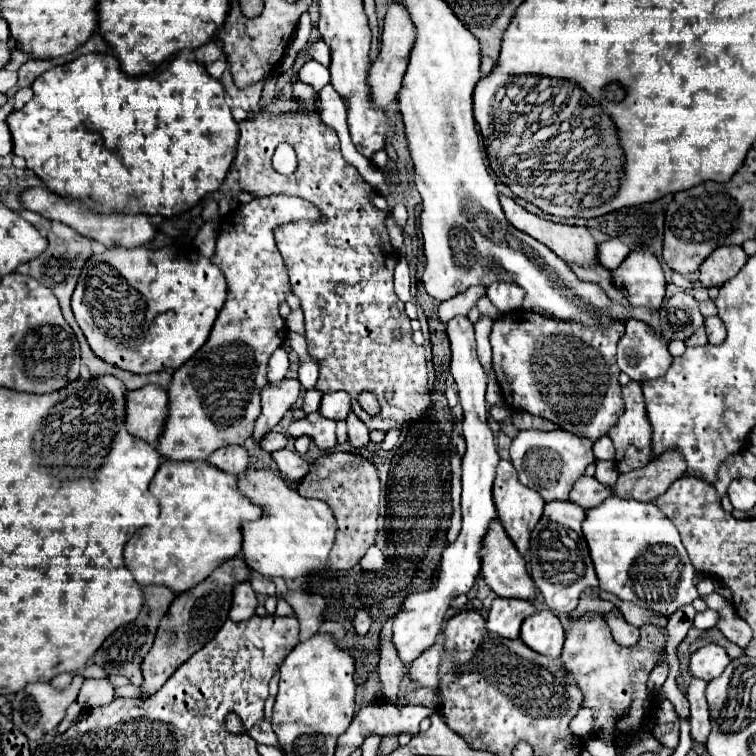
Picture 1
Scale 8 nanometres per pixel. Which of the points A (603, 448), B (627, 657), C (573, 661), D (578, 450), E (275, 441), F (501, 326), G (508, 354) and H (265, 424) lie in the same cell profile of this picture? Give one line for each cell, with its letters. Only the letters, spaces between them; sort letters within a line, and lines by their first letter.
A
B C
D
E
F G
H

